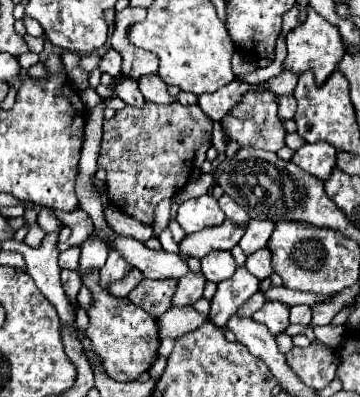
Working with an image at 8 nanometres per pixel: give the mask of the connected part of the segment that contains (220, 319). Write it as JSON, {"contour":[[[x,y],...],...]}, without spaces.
{"contour":[[[238,267],[230,279],[218,283],[218,291],[212,297],[212,305],[210,305],[210,319],[224,329],[228,319],[236,315],[238,307],[248,297],[252,297],[258,289],[260,289],[260,281],[254,275],[250,275],[246,267]]]}

